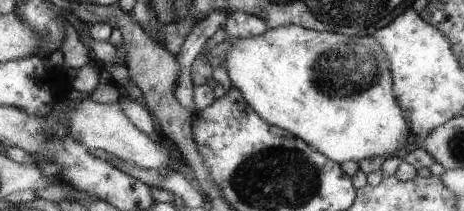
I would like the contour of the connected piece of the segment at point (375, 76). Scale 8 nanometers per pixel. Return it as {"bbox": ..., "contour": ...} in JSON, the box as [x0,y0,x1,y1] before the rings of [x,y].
{"bbox":[221,25,411,164],"contour":[[[282,25],[275,29],[269,28],[267,32],[262,33],[262,35],[256,35],[256,37],[232,37],[230,49],[228,49],[228,53],[226,53],[226,57],[224,57],[221,65],[226,69],[228,77],[230,77],[232,82],[232,87],[236,87],[243,94],[243,97],[254,107],[256,114],[263,121],[270,123],[272,126],[279,126],[295,137],[302,138],[307,145],[314,147],[315,150],[330,158],[331,161],[342,164],[344,161],[358,163],[358,161],[372,159],[372,157],[390,158],[395,155],[398,149],[408,146],[411,122],[408,121],[407,115],[395,97],[394,78],[392,77],[391,65],[388,62],[387,54],[384,53],[383,47],[372,39],[372,36],[347,37],[346,35],[332,32],[308,30],[298,25]]]}

